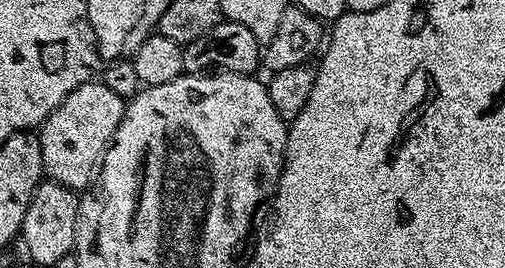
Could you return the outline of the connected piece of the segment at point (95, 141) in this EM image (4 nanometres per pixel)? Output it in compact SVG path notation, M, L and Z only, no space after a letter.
M100 81L84 83L67 93L65 100L39 128L44 178L78 193L92 188L105 158L105 149L113 142L113 134L119 129L126 106L126 100L120 99Z

